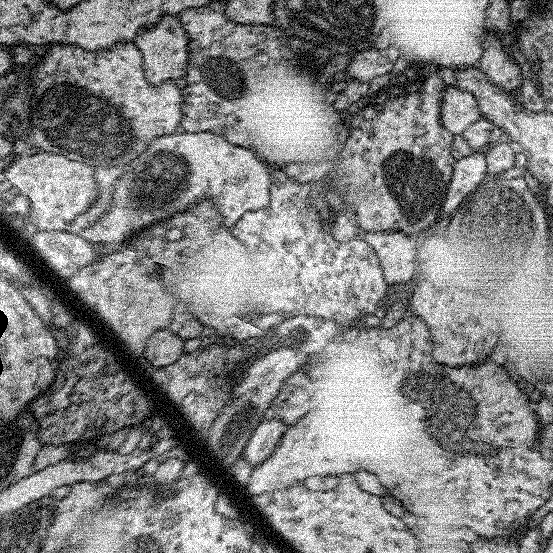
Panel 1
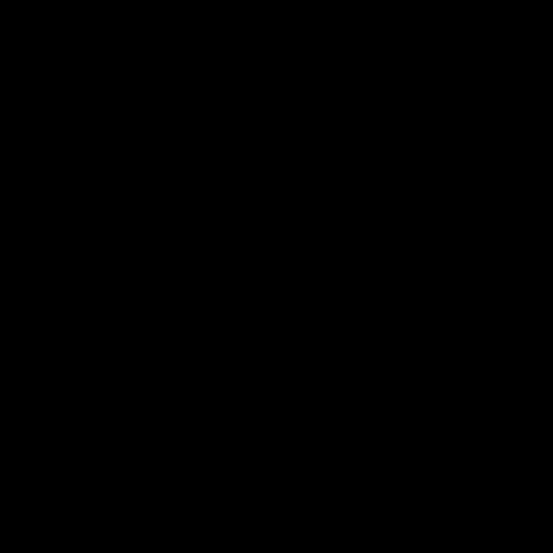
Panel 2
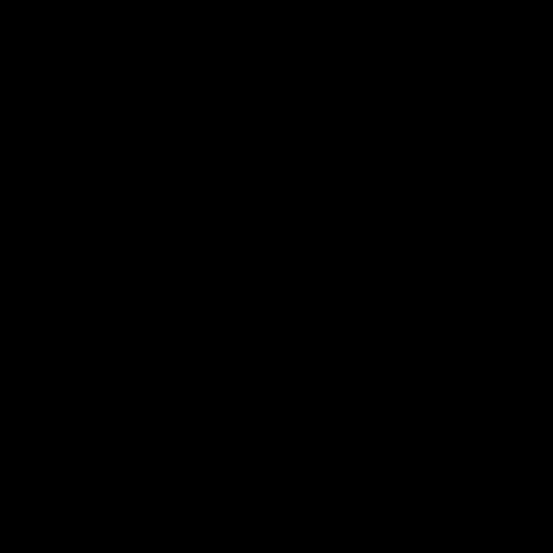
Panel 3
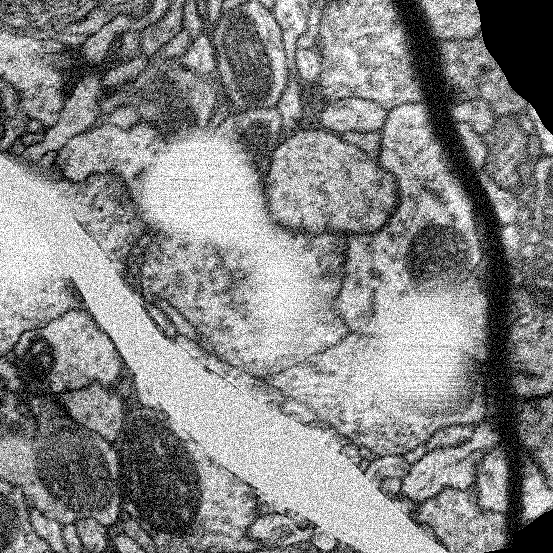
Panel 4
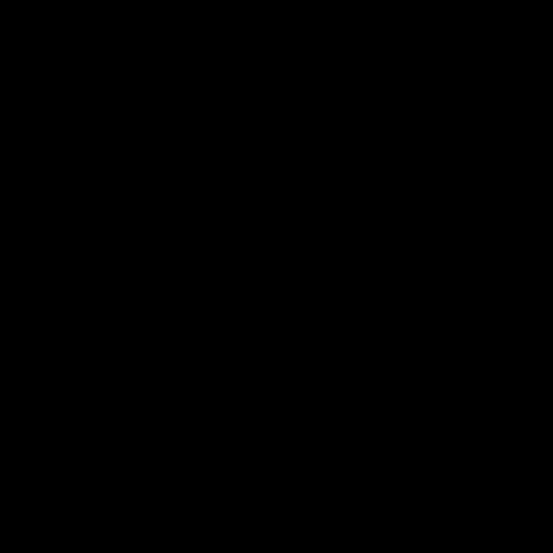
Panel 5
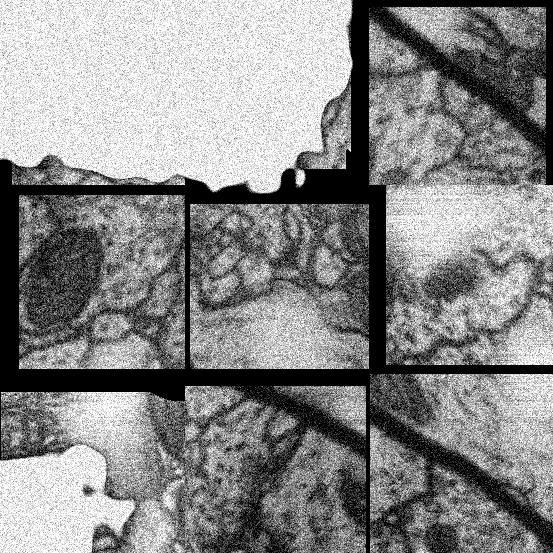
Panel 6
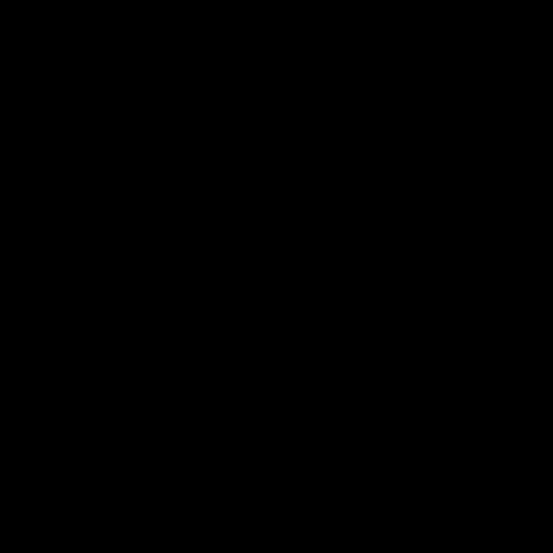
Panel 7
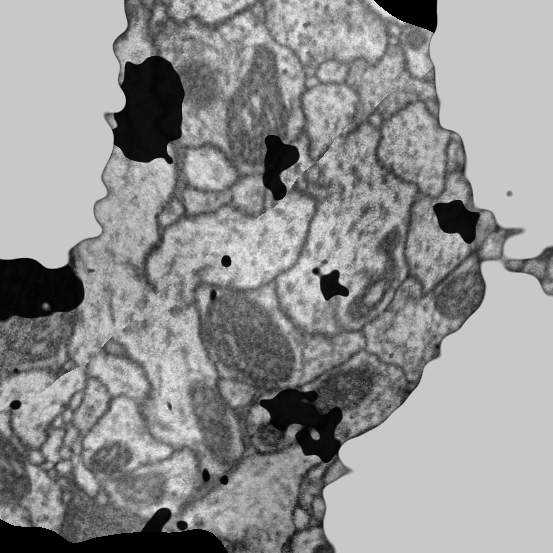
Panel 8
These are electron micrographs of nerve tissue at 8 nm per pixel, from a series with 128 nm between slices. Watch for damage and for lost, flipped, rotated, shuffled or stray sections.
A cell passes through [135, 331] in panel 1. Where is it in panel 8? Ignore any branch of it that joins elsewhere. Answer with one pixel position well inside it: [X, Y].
[358, 232]

